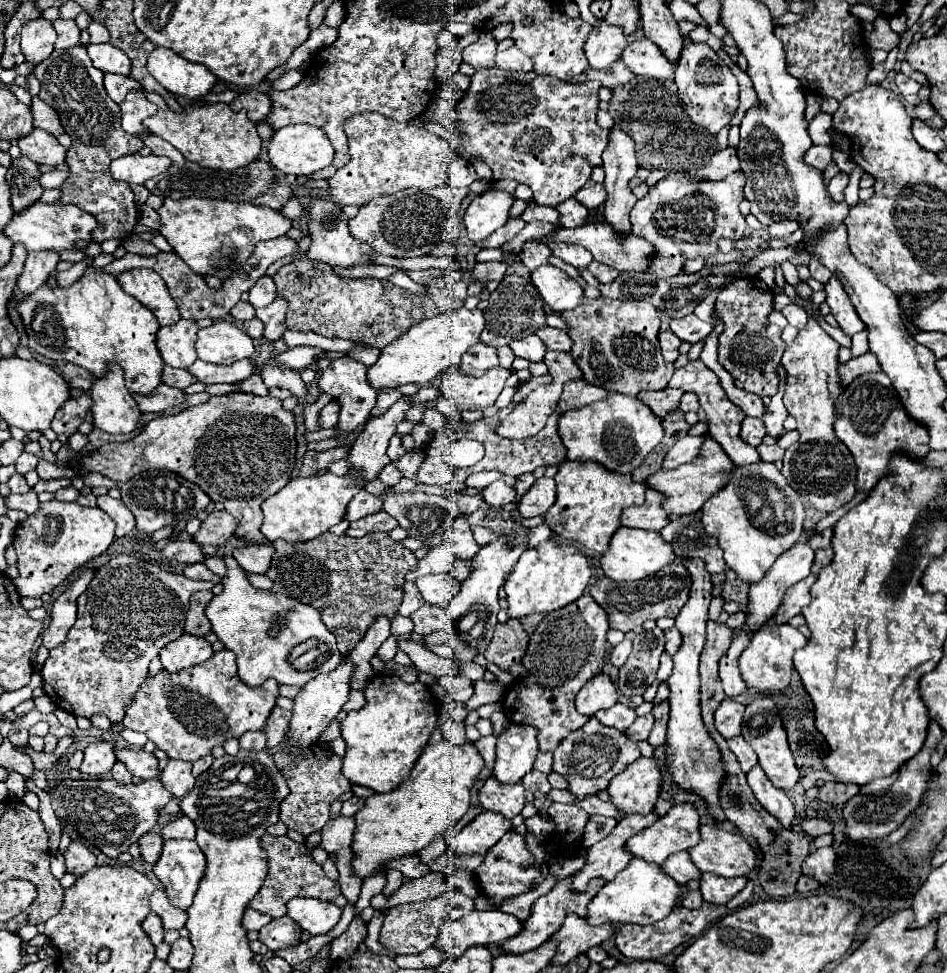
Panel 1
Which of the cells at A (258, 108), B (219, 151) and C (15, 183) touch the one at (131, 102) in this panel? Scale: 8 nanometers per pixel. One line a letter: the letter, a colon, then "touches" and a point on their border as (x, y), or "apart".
A: apart
B: touches (148, 117)
C: apart

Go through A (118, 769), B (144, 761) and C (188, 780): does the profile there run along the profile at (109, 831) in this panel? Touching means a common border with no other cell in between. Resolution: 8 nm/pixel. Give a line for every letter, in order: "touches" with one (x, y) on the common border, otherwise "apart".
A: touches (120, 781)
B: touches (150, 779)
C: touches (165, 787)

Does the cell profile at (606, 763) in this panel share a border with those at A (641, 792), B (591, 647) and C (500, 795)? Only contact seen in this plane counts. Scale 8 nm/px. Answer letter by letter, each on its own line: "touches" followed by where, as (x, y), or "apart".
A: touches (621, 771)
B: touches (571, 734)
C: apart

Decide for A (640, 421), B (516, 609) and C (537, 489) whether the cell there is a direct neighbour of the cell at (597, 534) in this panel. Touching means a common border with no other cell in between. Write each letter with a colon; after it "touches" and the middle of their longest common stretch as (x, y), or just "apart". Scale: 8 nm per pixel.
A: touches (599, 464)
B: touches (576, 547)
C: touches (550, 507)

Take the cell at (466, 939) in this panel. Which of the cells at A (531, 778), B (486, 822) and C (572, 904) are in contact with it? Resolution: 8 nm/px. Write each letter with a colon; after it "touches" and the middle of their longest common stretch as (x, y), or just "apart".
A: apart
B: apart
C: touches (514, 935)

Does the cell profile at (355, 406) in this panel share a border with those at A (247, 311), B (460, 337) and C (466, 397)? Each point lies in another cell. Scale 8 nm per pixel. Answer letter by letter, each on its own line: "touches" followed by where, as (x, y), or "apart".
A: apart
B: touches (368, 381)
C: apart

